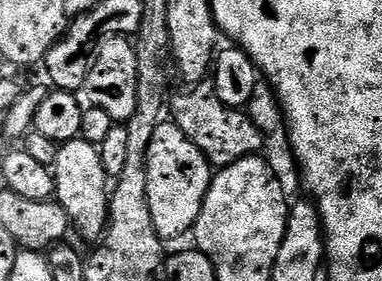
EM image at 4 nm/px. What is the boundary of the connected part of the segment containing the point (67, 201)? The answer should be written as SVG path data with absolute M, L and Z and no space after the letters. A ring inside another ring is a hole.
M81 136L61 143L52 167L56 201L69 218L69 225L91 244L101 239L108 221L108 179L100 160L98 147L86 142Z

